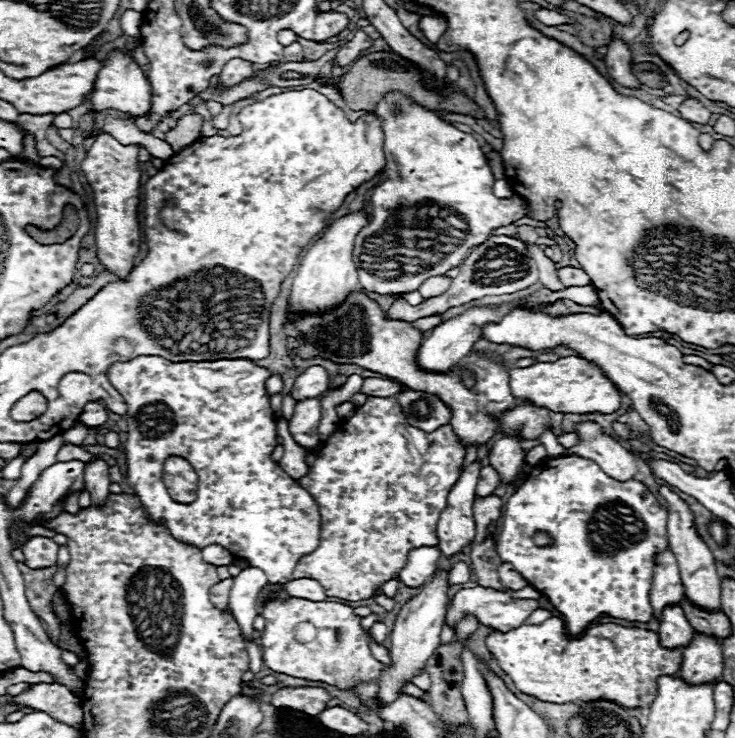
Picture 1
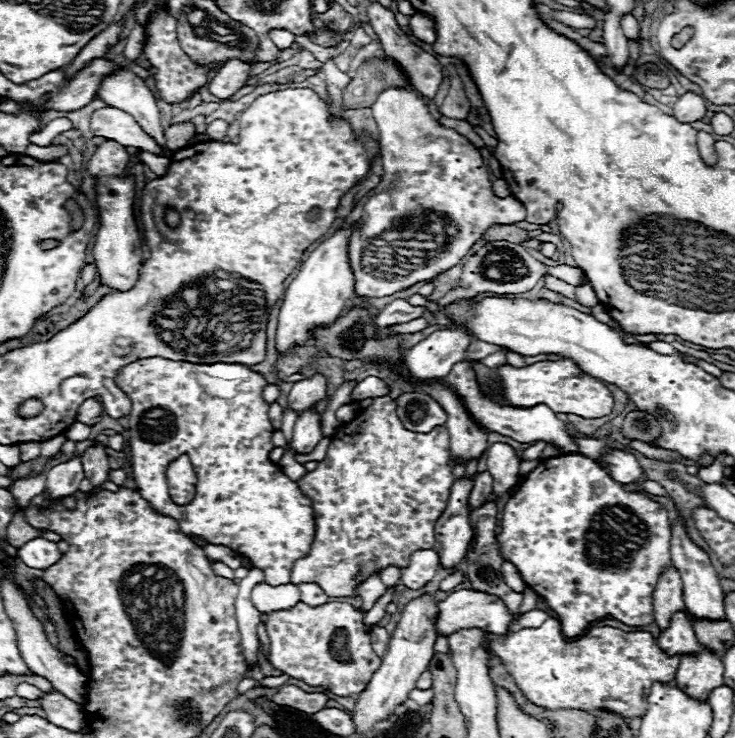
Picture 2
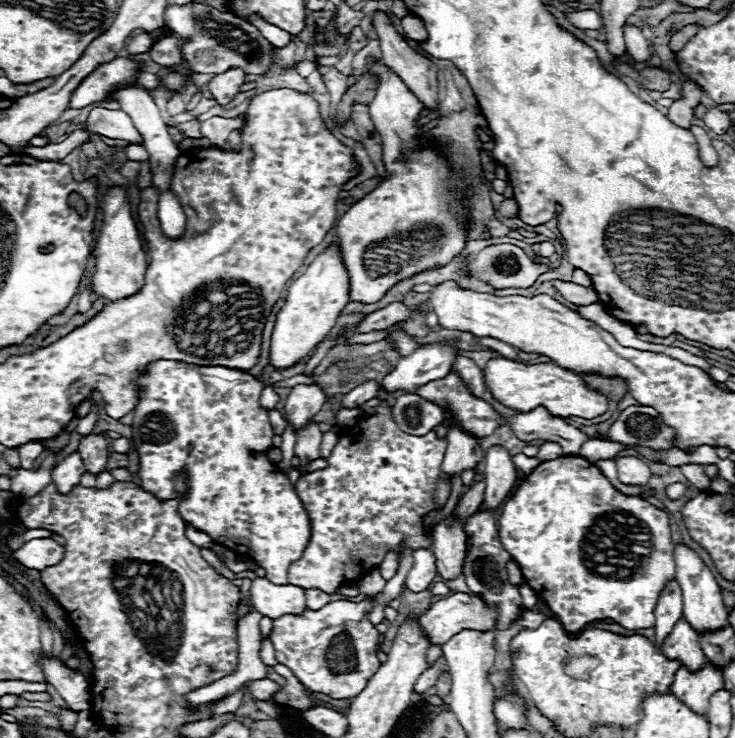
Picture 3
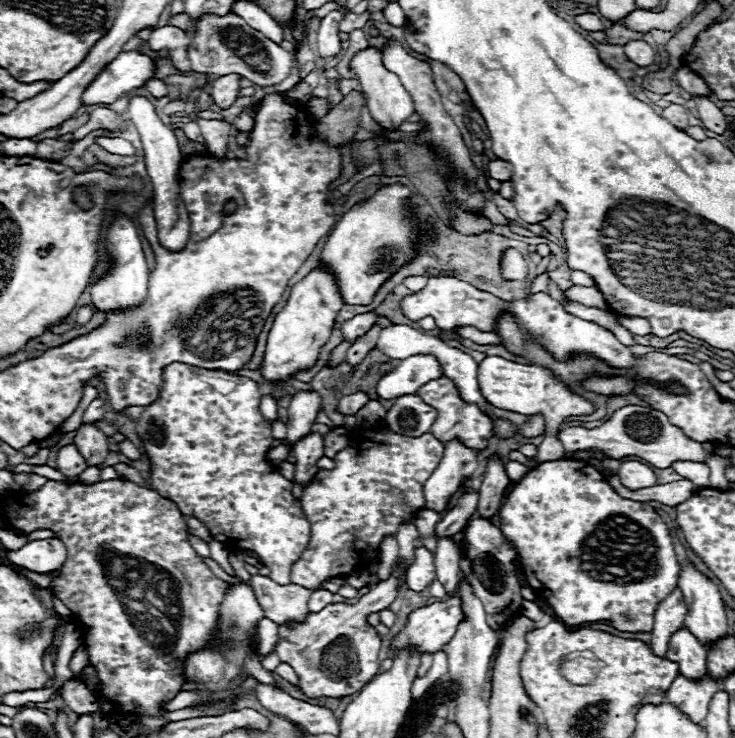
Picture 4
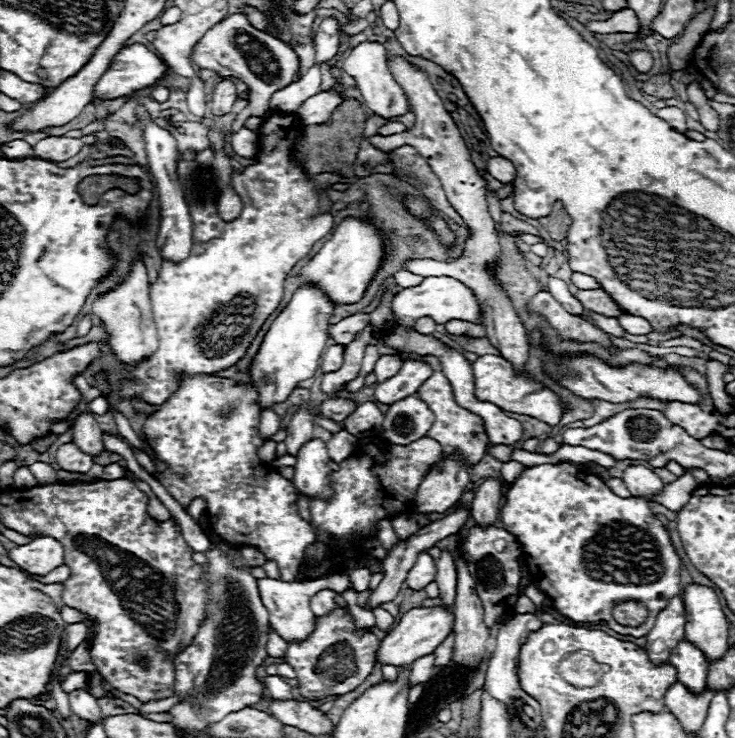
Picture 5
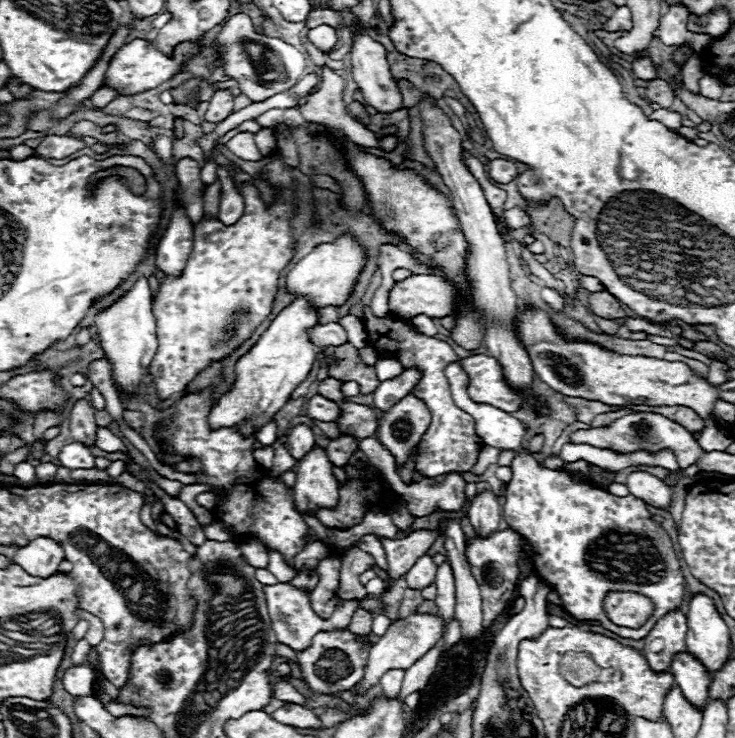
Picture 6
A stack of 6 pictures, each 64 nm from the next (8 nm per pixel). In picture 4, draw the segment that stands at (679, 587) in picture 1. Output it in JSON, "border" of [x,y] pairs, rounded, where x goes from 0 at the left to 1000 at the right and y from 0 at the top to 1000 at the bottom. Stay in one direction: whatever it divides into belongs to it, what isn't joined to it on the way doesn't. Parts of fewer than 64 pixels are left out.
{"border":[[[920,797],[912,808],[901,813],[890,832],[890,851],[887,851],[887,867],[884,878],[893,889],[906,889],[906,878],[912,870],[912,862],[922,856],[922,851],[931,848],[933,835],[933,818],[928,810],[928,802]]]}

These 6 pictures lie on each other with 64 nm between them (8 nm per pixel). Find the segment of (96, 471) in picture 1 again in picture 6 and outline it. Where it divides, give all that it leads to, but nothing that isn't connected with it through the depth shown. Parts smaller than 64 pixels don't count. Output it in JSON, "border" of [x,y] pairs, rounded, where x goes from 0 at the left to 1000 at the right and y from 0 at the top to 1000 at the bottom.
{"border":[[[103,542],[93,556],[93,575],[95,591],[101,599],[112,599],[125,604],[131,599],[131,572],[128,572],[128,553],[120,542]]]}

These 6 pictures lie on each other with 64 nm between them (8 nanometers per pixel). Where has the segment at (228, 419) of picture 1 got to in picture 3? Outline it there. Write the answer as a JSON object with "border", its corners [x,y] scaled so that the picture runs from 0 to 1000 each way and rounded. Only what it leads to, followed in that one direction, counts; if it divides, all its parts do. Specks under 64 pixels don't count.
{"border":[[[218,488],[212,493],[204,496],[204,507],[199,512],[190,512],[193,520],[193,542],[190,547],[182,553],[182,572],[180,572],[180,596],[182,596],[182,607],[190,618],[190,637],[188,637],[188,648],[190,648],[190,659],[207,669],[212,669],[220,678],[234,678],[239,675],[239,664],[237,664],[237,648],[239,642],[245,642],[248,637],[256,640],[256,667],[253,672],[245,678],[242,694],[248,699],[250,707],[264,710],[269,718],[280,721],[286,729],[291,729],[294,737],[305,737],[310,745],[329,751],[329,753],[340,753],[354,770],[362,772],[362,783],[373,791],[389,791],[392,789],[392,770],[400,759],[405,759],[419,734],[422,734],[422,705],[419,696],[414,691],[414,683],[408,680],[400,659],[395,656],[392,645],[386,645],[367,623],[365,623],[365,610],[370,607],[370,577],[365,572],[365,561],[362,556],[354,550],[354,531],[359,528],[359,520],[354,515],[348,515],[343,507],[332,504],[332,501],[318,501],[318,499],[307,499],[307,496],[264,496],[264,493],[253,493],[253,491],[239,491],[239,488]]]}

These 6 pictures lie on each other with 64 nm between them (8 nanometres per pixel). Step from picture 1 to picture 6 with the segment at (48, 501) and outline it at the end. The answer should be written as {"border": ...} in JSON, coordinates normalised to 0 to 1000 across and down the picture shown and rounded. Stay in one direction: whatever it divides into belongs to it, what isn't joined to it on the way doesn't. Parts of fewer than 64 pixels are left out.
{"border":[[[98,599],[93,604],[87,604],[79,615],[79,623],[84,631],[103,637],[103,634],[125,634],[128,631],[128,618],[122,612],[122,607],[117,607],[114,602]]]}

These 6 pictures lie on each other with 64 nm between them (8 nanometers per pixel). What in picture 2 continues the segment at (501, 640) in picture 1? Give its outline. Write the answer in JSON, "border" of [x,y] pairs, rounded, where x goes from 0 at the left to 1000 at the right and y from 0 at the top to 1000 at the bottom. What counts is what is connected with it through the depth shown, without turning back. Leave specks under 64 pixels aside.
{"border":[[[746,837],[735,851],[710,851],[705,856],[697,856],[697,862],[686,873],[667,870],[667,881],[683,892],[688,908],[699,916],[705,932],[729,957],[737,957],[743,962],[776,959],[800,967],[824,962],[852,976],[876,970],[879,943],[884,940],[887,927],[890,924],[912,927],[920,919],[920,908],[925,900],[925,889],[903,886],[895,878],[887,859],[882,856],[846,856],[841,851],[819,848],[819,851],[800,851],[792,862],[770,864],[756,837]]]}

